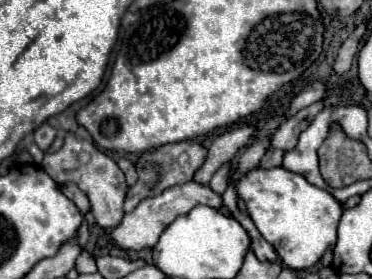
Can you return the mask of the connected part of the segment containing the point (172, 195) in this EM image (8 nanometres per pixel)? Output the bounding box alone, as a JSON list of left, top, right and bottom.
[97,181,223,251]

